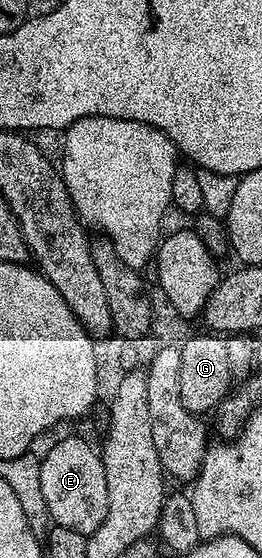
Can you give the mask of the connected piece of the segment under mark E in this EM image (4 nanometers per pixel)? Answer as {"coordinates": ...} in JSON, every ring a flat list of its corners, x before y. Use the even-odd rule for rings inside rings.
{"coordinates":[[67,436,57,441,47,453,42,453,39,469,41,494,45,494,48,517,55,524,77,530,77,534,82,536,94,534,109,510,109,493,100,449,79,436]]}

